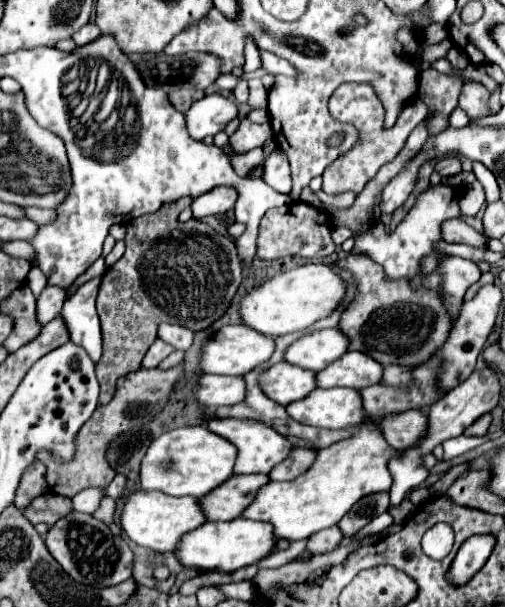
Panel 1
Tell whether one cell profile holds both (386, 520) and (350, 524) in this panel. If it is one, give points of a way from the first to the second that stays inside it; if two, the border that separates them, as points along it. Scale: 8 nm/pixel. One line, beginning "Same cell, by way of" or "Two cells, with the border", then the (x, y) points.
Two cells, with the border (358, 533), (366, 525), (368, 525), (368, 523), (370, 523), (372, 519), (378, 518), (380, 515), (383, 515), (385, 512), (387, 512)

